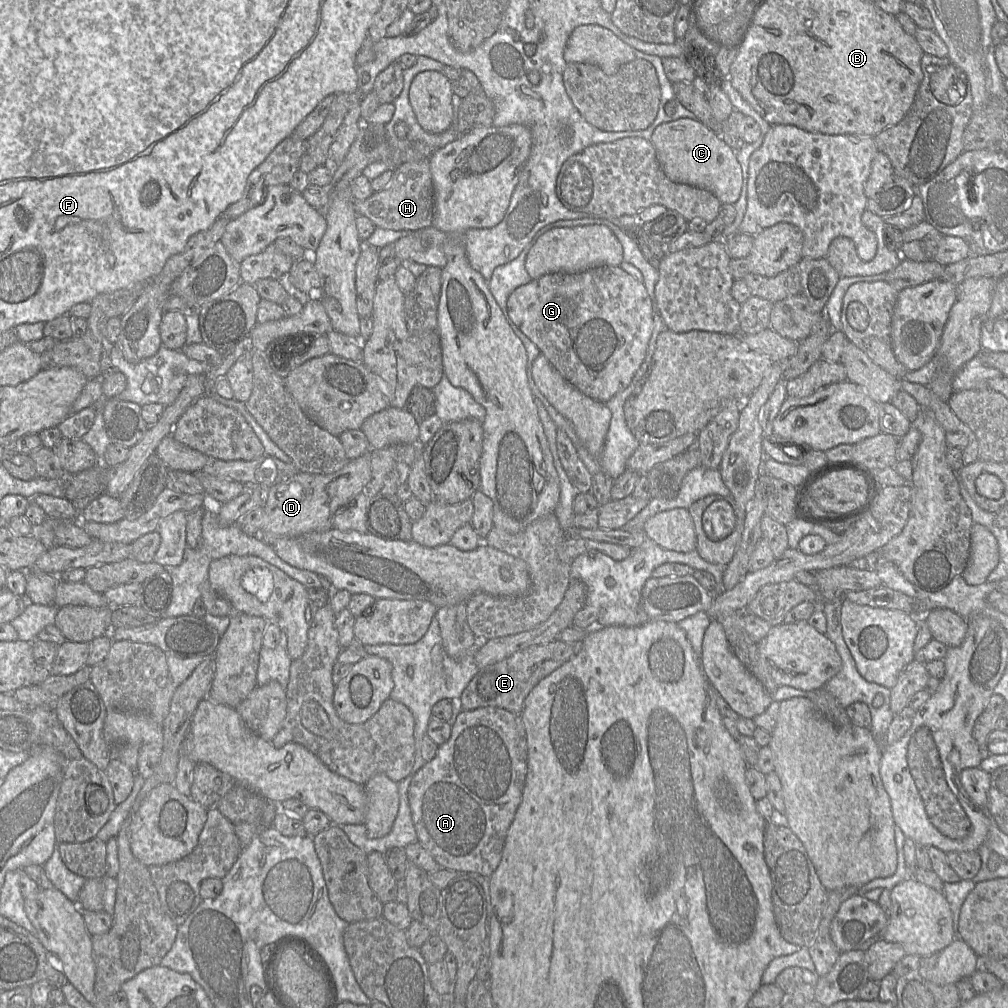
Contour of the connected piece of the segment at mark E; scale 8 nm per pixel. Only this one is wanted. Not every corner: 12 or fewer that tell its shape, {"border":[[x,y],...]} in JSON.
{"border":[[562,640],[485,666],[462,692],[464,710],[520,714],[543,678],[575,655]]}

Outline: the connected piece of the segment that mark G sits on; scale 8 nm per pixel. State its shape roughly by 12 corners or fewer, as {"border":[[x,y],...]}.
{"border":[[619,266],[543,275],[507,300],[567,381],[603,403],[653,330]]}

